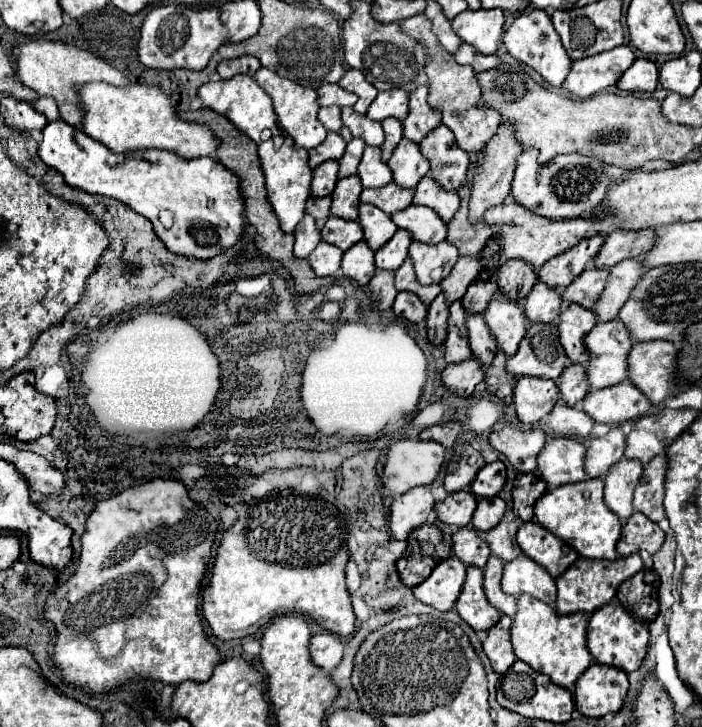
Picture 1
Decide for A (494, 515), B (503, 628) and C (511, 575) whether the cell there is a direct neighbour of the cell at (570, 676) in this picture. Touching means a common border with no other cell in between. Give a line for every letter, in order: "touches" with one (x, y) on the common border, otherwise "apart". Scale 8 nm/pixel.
A: apart
B: touches (510, 640)
C: touches (536, 598)

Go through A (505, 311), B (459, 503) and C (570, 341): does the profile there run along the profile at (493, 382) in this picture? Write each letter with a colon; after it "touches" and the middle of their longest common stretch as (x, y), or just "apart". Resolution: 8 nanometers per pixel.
A: touches (503, 352)
B: apart
C: apart

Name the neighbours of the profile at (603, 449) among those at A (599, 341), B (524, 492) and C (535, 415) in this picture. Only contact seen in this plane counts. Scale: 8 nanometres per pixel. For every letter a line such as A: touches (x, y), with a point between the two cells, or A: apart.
A: apart
B: apart
C: apart

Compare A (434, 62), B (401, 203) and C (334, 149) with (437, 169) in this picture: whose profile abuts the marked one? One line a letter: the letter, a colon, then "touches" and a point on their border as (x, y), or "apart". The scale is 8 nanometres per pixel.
A: touches (455, 139)
B: apart
C: apart

